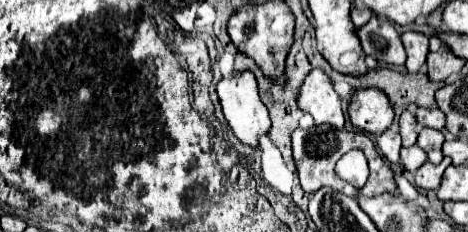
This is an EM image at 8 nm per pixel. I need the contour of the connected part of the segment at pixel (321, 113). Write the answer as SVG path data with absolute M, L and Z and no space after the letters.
M315 69L307 75L301 87L299 107L311 113L317 125L327 123L337 129L343 129L345 125L341 97L335 93L331 79L321 69Z

